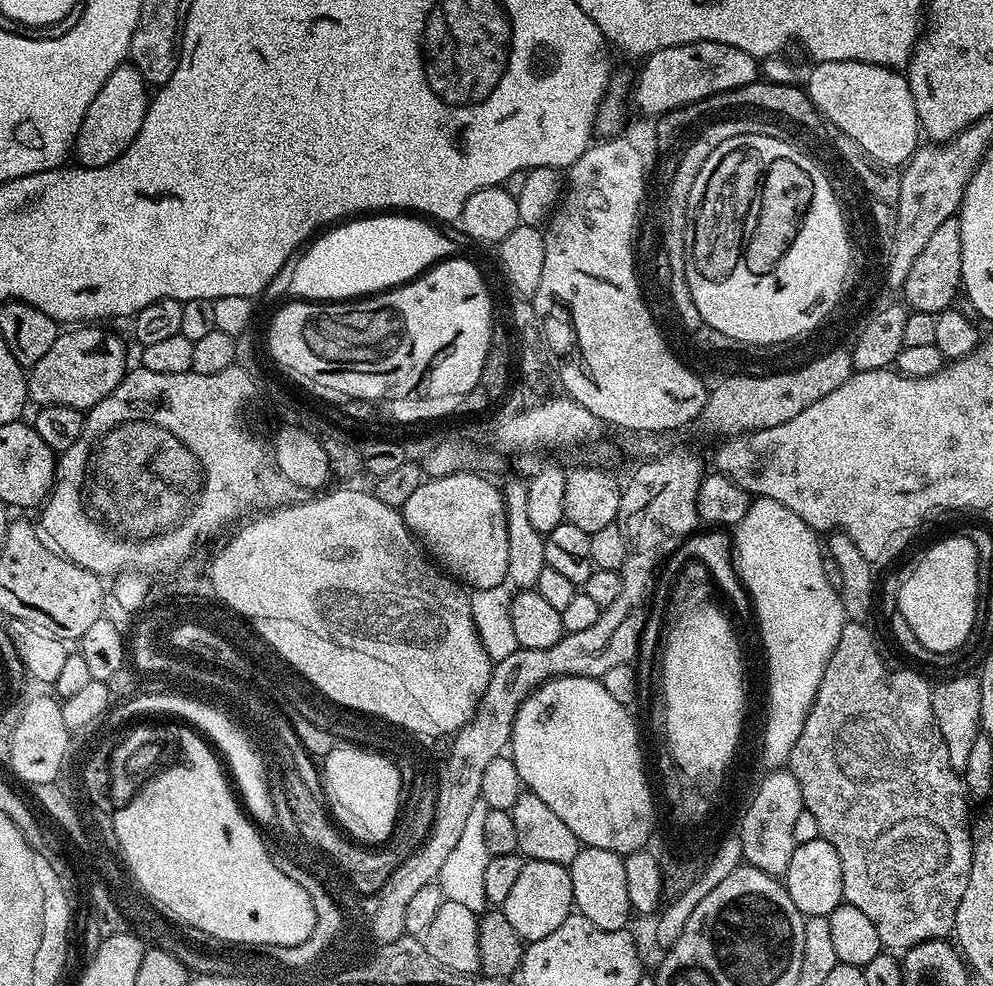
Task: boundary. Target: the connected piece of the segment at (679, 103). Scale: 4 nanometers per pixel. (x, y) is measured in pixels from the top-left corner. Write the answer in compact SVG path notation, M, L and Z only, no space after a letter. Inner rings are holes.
M690 42L682 46L666 46L666 50L643 57L634 84L634 104L640 112L659 118L675 108L684 108L699 100L711 101L720 92L729 92L758 80L757 57L726 46L722 42Z

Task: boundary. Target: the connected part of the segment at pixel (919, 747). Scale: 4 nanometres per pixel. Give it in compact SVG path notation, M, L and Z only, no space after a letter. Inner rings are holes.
M864 622L845 623L842 634L838 638L838 646L834 646L834 654L830 654L830 662L826 662L826 670L822 674L822 682L818 686L818 694L810 706L810 714L806 714L806 722L802 726L802 734L798 734L798 742L794 742L794 750L792 751L792 756L788 759L787 767L794 774L794 778L798 778L798 786L802 790L804 808L810 810L810 814L814 814L814 818L818 818L818 830L821 837L826 842L830 842L830 846L834 846L834 850L838 850L838 862L842 862L843 903L850 906L858 906L858 910L862 910L862 914L866 914L866 918L870 918L870 922L874 922L874 930L878 930L878 938L885 949L897 950L896 948L900 948L899 950L907 950L927 940L943 940L953 935L956 926L956 915L958 914L958 902L962 902L962 894L966 894L966 882L970 882L970 866L972 865L972 849L974 847L974 835L972 836L971 830L968 829L968 803L970 803L970 800L966 795L961 773L956 772L954 766L950 766L950 757L946 755L946 742L942 742L942 734L938 730L938 722L934 718L934 706L932 705L933 685L931 683L927 684L916 672L907 672L904 668L887 668L890 666L879 656L877 637L872 637L872 632L866 625L867 623Z

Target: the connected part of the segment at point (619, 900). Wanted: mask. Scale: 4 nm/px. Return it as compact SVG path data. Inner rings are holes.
M581 847L578 858L568 868L572 883L572 903L598 930L625 930L633 915L630 894L626 891L624 856L601 848Z

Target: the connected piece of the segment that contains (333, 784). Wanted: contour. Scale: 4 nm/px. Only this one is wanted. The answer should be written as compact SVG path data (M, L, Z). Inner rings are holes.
M338 746L322 760L322 783L327 809L339 827L353 841L364 846L380 846L398 825L396 815L400 812L402 798L402 775L387 755L359 746Z

